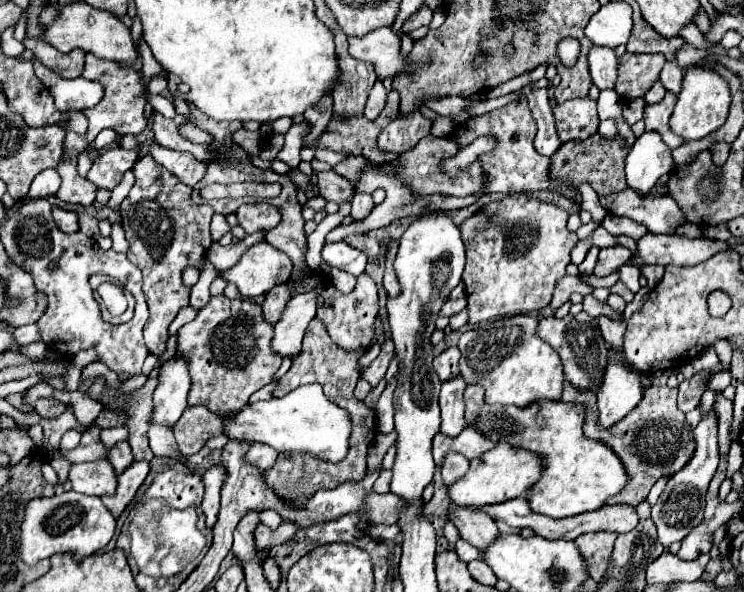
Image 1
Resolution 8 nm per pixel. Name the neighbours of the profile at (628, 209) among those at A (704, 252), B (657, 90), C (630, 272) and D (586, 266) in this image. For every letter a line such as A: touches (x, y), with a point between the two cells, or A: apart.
A: touches (661, 233)
B: apart
C: apart
D: apart

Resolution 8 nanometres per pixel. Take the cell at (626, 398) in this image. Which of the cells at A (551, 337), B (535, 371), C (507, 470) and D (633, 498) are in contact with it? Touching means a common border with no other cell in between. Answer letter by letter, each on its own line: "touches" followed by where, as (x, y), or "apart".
A: touches (604, 371)
B: apart
C: apart
D: touches (618, 421)

